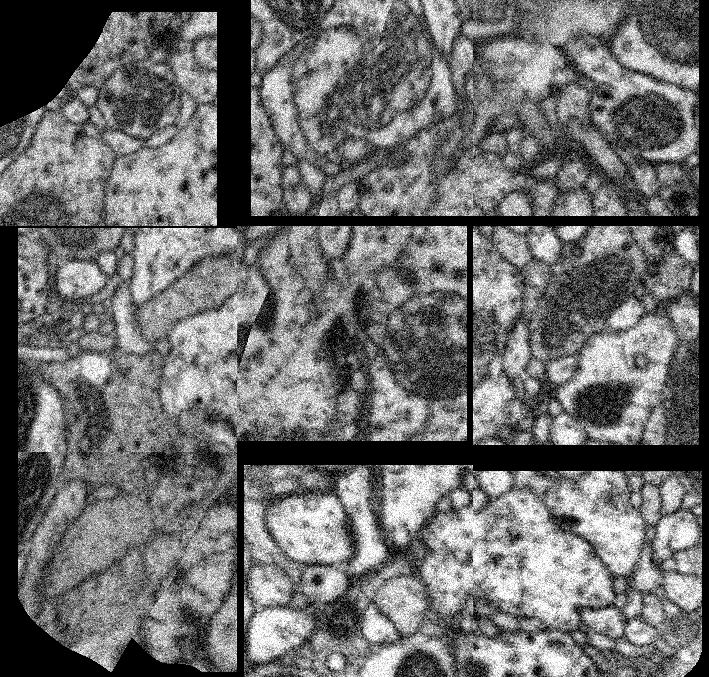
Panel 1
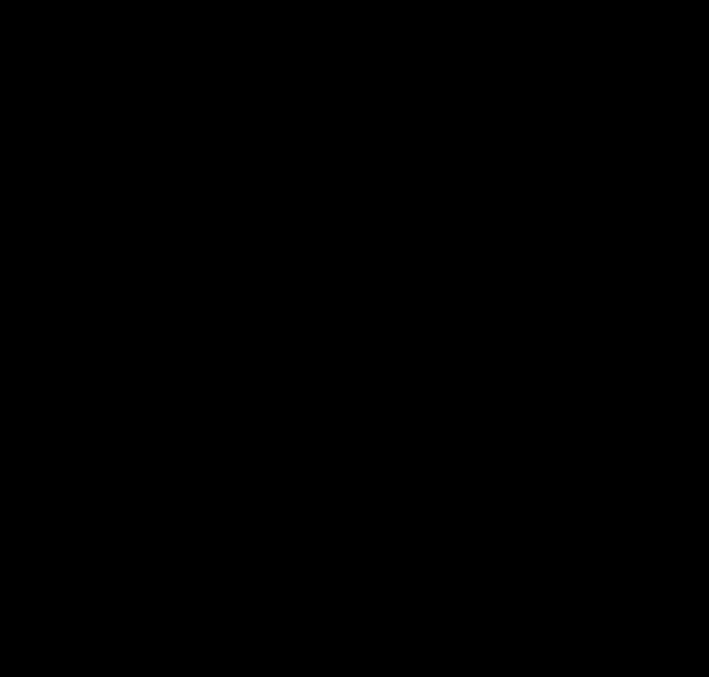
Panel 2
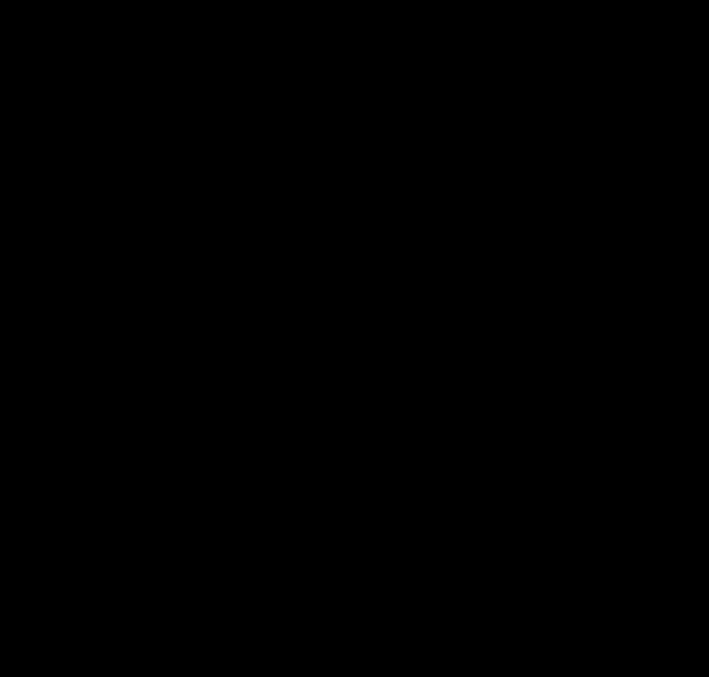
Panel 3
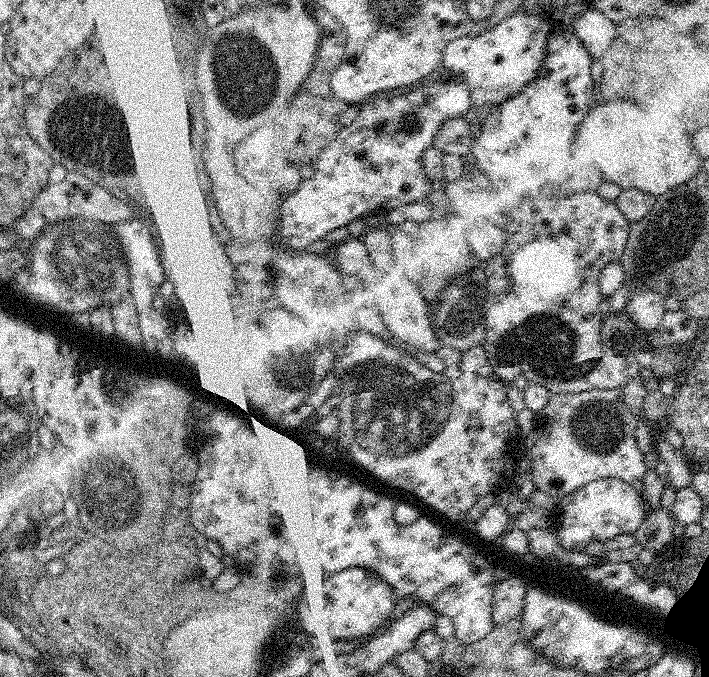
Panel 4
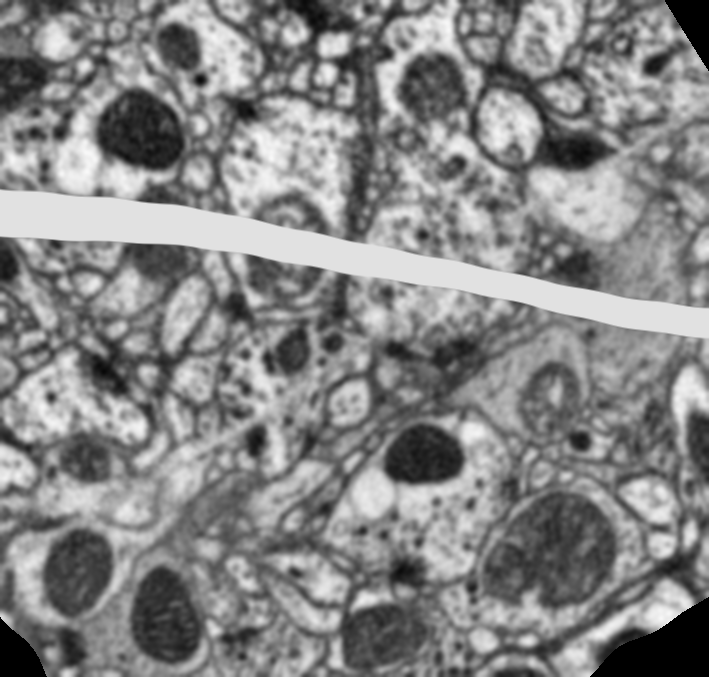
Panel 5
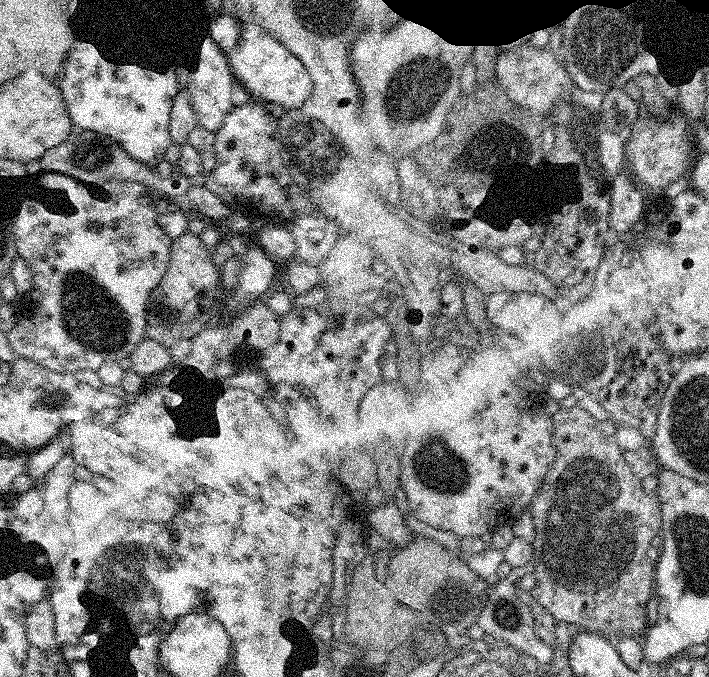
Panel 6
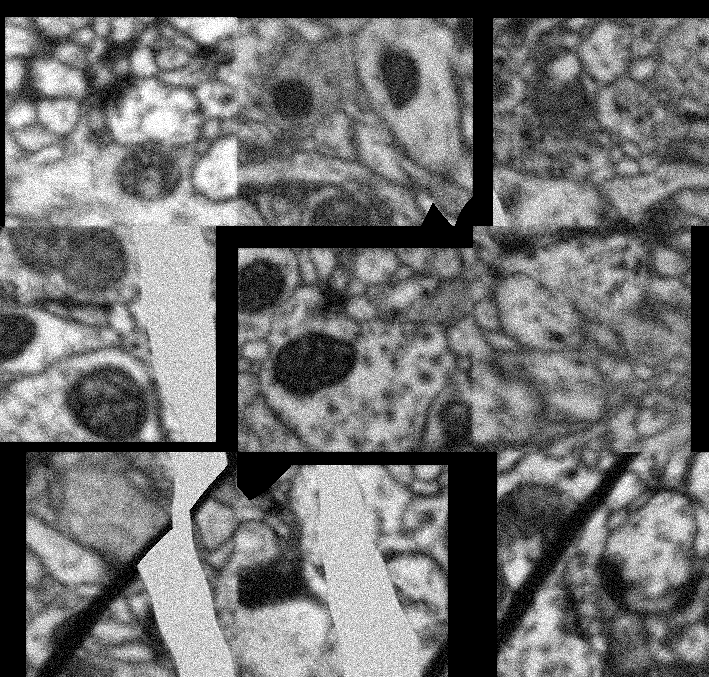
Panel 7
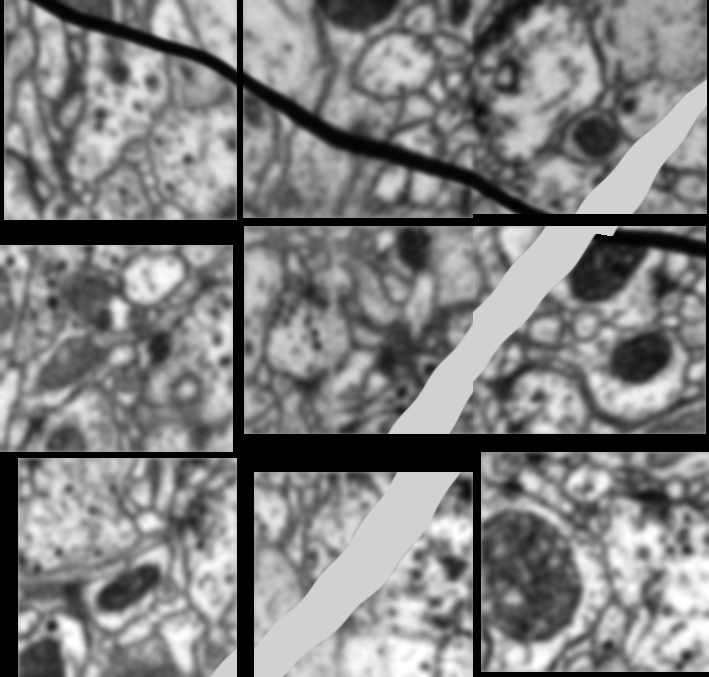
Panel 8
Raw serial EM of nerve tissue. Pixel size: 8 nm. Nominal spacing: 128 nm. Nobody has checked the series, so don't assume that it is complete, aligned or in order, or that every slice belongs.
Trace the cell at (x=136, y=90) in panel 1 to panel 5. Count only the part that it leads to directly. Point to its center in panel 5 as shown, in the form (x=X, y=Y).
(x=381, y=633)

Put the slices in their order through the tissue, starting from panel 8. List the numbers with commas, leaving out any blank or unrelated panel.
8, 7, 6, 5, 4, 1

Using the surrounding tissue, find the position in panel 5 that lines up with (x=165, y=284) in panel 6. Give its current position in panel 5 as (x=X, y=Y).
(x=137, y=261)

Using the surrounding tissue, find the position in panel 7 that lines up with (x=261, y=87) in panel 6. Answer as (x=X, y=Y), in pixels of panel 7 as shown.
(x=232, y=150)

